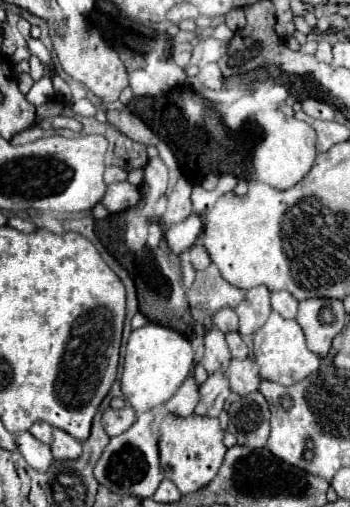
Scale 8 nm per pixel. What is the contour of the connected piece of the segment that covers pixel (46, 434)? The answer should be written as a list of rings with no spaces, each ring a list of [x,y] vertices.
[[[43,421],[35,423],[35,425],[29,429],[29,433],[35,435],[39,441],[43,441],[43,443],[47,443],[47,445],[53,443],[53,427],[51,427],[49,423],[43,423]]]

